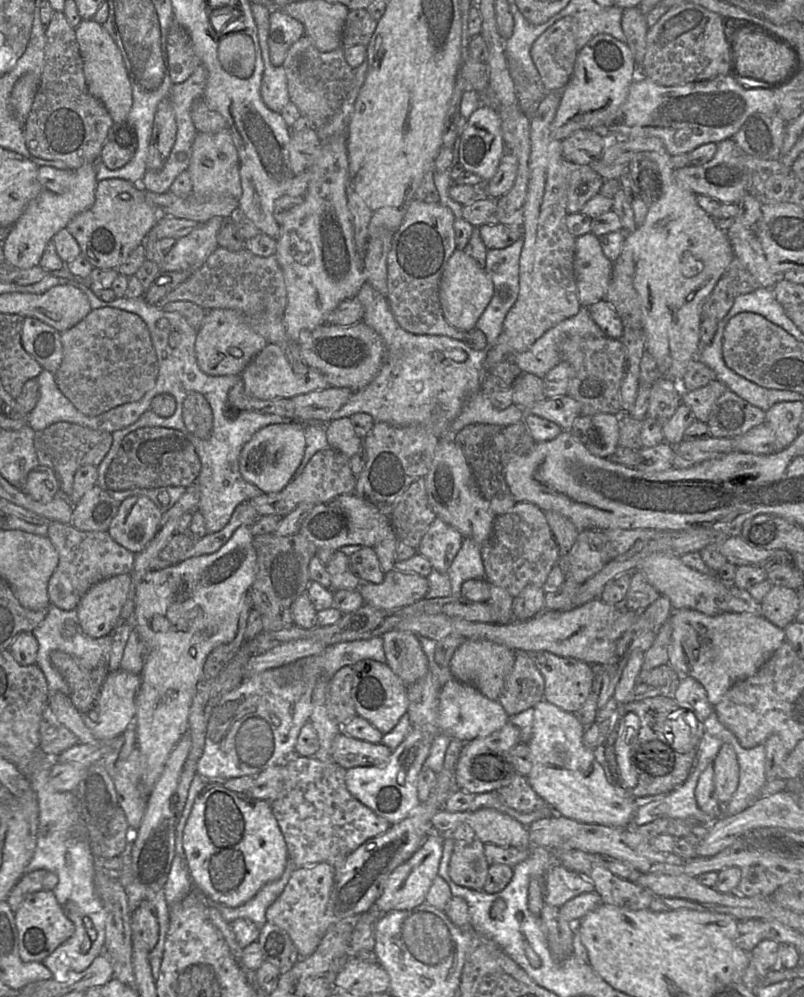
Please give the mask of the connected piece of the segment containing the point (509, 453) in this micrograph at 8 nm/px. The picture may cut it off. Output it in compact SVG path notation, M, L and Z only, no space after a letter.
M525 420L509 426L470 424L454 436L454 441L464 454L492 513L495 516L507 513L516 501L506 483L504 468L513 457L527 454L535 444Z

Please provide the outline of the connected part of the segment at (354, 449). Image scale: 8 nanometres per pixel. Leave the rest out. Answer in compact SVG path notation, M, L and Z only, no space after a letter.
M349 418L329 422L326 426L326 435L328 447L349 459L363 447L363 438L356 434Z

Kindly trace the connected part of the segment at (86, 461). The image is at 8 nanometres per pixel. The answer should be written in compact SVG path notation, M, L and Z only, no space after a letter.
M56 422L41 432L50 458L54 464L54 472L62 492L71 495L76 472L85 465L99 466L108 454L112 443L112 433L98 431L86 426L70 422Z

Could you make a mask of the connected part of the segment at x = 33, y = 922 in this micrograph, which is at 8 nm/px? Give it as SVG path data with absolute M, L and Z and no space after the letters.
M47 889L30 894L22 902L15 912L15 923L19 938L20 957L26 962L43 962L75 931L73 922L65 914L54 892Z

